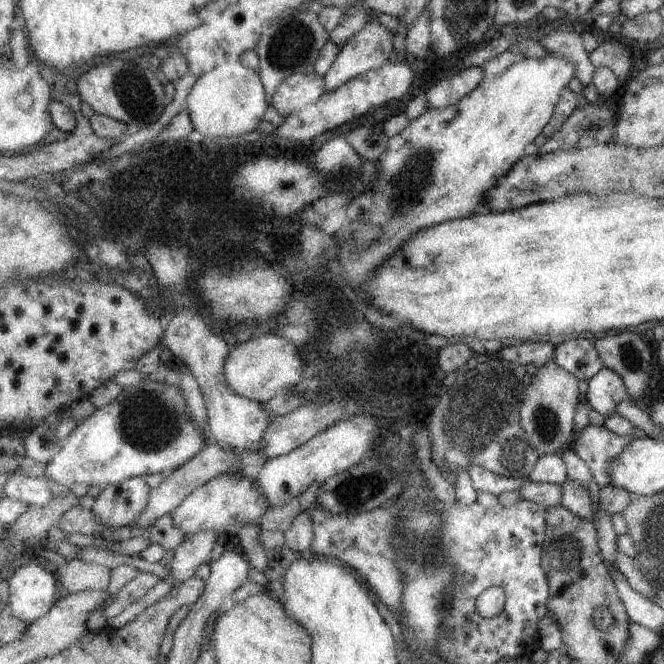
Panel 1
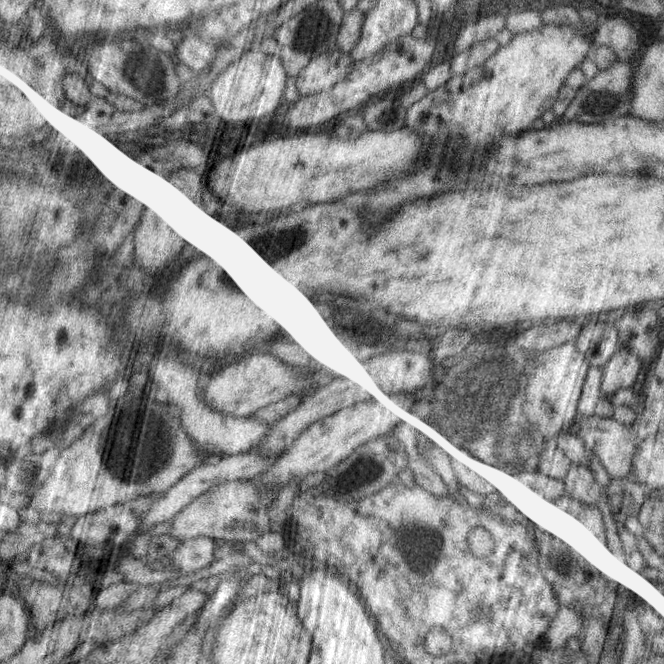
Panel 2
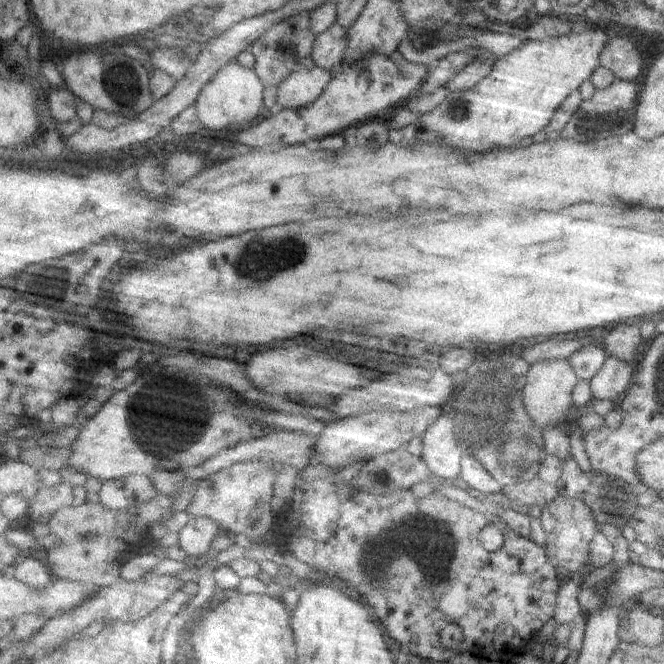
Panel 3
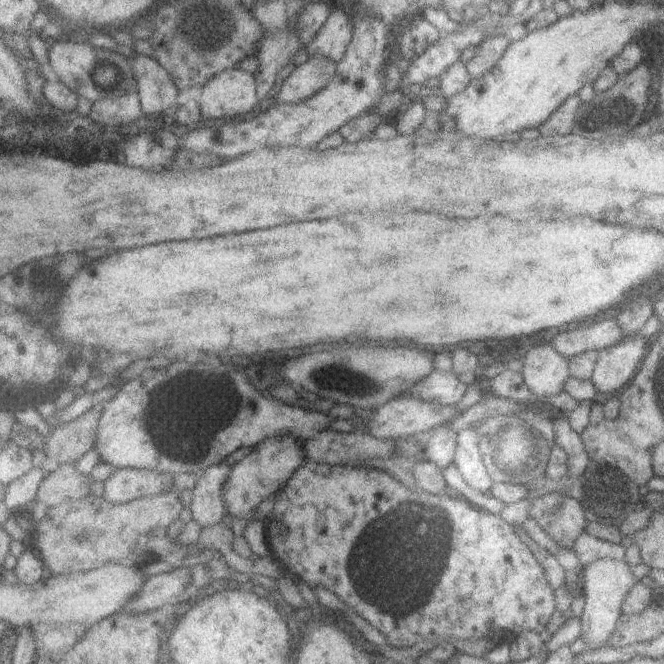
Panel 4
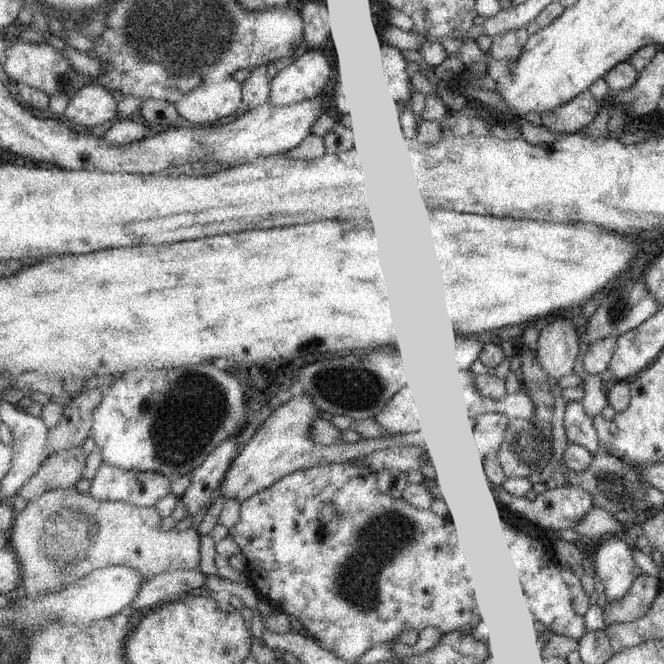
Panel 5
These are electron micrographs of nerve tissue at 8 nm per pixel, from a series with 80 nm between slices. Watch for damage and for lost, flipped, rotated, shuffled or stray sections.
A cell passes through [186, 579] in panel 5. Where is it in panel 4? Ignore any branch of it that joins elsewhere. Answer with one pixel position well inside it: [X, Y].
[171, 589]

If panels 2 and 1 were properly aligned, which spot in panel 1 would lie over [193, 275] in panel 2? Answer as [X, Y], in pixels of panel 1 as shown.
[206, 265]

